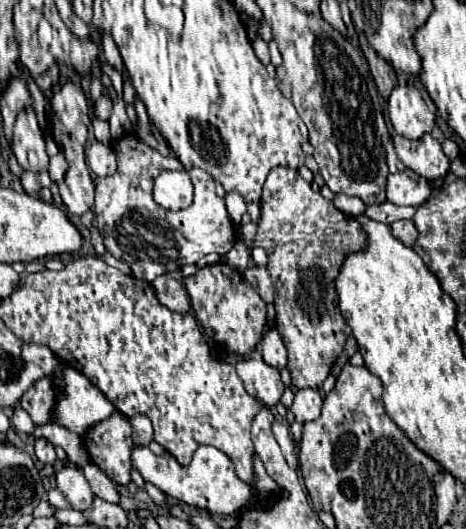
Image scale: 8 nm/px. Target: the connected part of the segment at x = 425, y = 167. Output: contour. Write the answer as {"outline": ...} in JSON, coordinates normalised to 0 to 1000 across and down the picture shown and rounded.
{"outline":[[[923,251],[897,267],[880,267],[871,259],[850,255],[845,278],[850,278],[850,293],[876,319],[901,327],[923,342],[948,338],[966,316],[966,304],[953,293],[948,274]]]}

